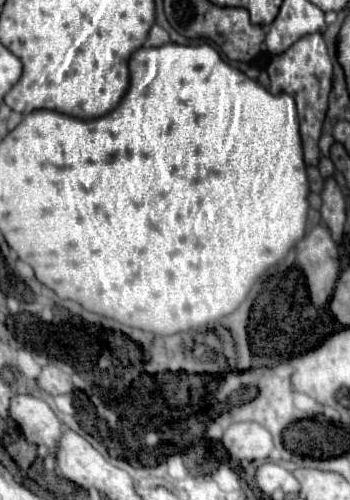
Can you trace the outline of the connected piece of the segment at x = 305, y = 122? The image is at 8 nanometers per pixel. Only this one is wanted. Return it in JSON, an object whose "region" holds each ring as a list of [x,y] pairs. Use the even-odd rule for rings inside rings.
{"region":[[[308,34],[300,38],[292,48],[286,52],[278,54],[272,58],[268,64],[268,76],[270,76],[270,92],[272,94],[290,94],[296,100],[296,112],[298,112],[298,122],[300,122],[300,136],[304,144],[304,160],[308,164],[318,164],[318,138],[322,130],[322,122],[328,110],[328,96],[332,90],[332,76],[334,76],[334,66],[328,56],[326,42],[322,34]]]}

